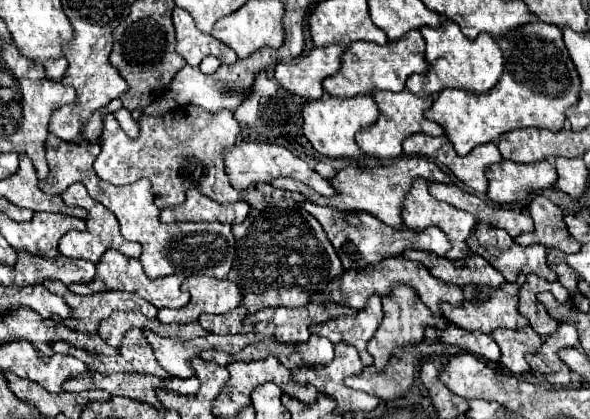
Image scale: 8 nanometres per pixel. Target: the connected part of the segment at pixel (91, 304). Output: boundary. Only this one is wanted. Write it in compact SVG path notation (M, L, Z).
M46 283L46 289L60 295L70 307L74 307L74 319L66 319L66 327L72 331L80 331L86 335L98 335L98 327L104 319L108 319L114 311L142 311L148 319L154 319L158 309L138 295L130 295L124 291L104 291L94 295L76 295L66 289L62 283Z

